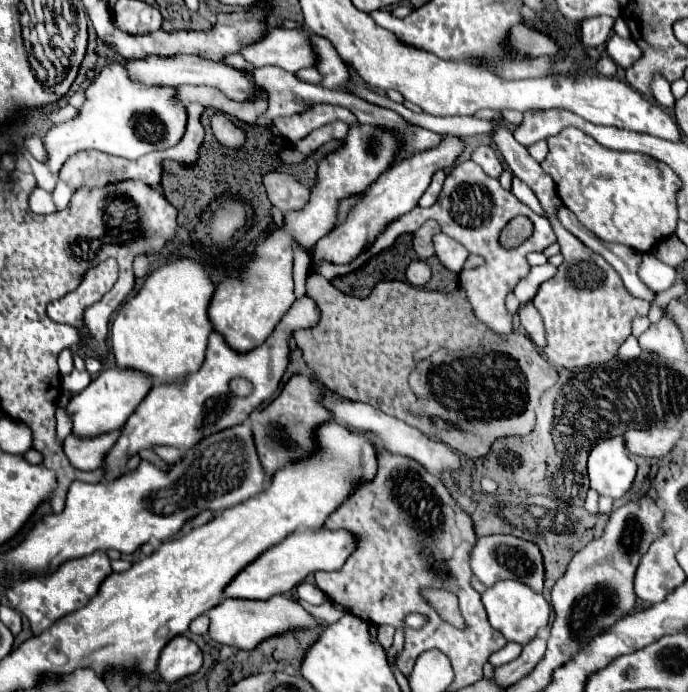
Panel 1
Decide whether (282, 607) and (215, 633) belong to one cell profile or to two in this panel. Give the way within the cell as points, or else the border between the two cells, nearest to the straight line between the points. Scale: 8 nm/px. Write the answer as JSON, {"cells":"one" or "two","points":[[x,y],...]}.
{"cells":"one","points":[[249,625]]}

